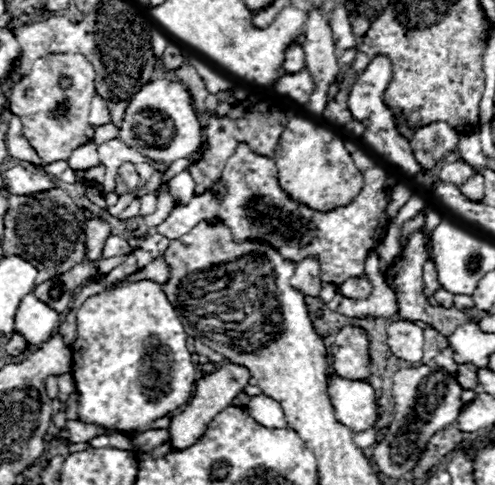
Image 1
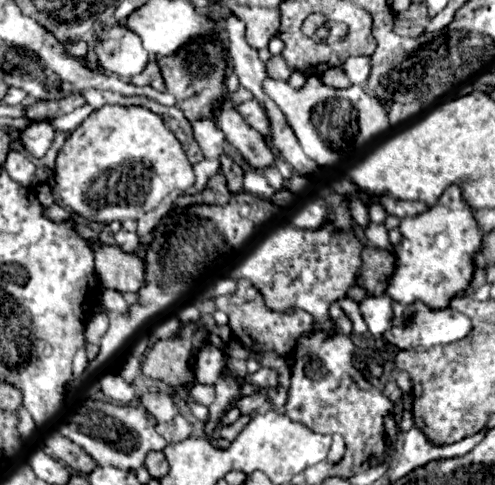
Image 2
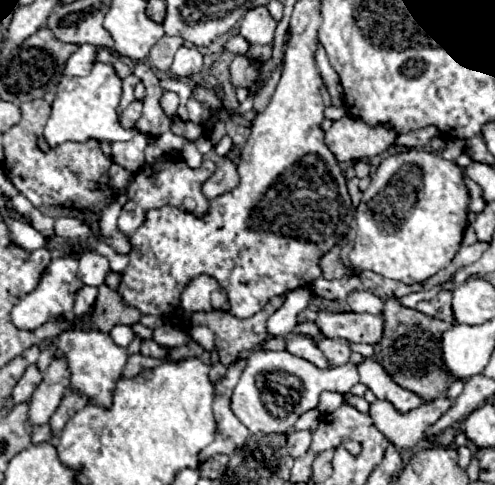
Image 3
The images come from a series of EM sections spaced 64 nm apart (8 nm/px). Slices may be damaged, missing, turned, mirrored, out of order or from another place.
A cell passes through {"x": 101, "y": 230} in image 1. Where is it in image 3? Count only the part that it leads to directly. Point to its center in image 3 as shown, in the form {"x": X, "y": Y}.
{"x": 367, "y": 328}

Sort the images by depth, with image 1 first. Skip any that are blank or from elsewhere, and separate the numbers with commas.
1, 3, 2

